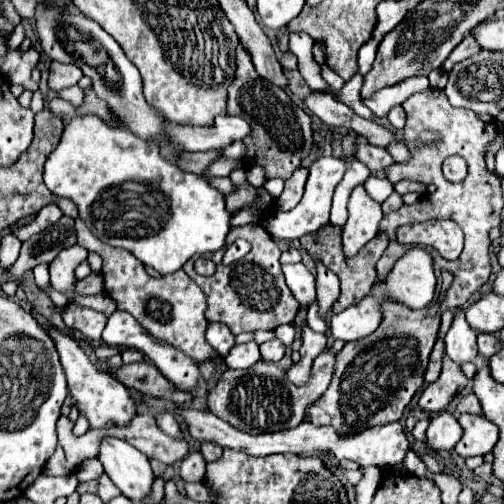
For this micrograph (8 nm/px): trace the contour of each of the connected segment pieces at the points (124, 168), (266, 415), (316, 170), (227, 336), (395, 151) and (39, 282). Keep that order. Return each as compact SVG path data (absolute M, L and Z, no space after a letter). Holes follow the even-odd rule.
M81 116L65 120L65 130L59 146L45 162L43 180L53 194L71 198L81 210L87 228L109 246L133 252L145 266L155 268L159 274L177 272L191 256L215 252L225 246L231 228L231 212L225 206L225 196L213 188L203 176L183 172L175 162L161 158L159 146L137 138L131 130L109 128L97 116ZM123 182L153 184L153 188L115 188Z
M325 350L321 356L315 358L313 368L311 368L311 378L303 386L295 386L287 378L285 370L281 370L277 364L265 362L265 360L259 360L257 364L253 364L247 370L225 370L221 374L221 378L217 380L215 388L209 392L207 410L247 434L265 434L265 432L293 428L305 416L303 406L307 408L307 404L311 402L309 390L315 390L315 400L319 400L323 396L323 392L327 390L327 386L331 382L333 366L335 366L335 356L329 350Z
M319 158L309 166L309 178L305 184L305 194L301 202L289 210L289 212L275 212L265 228L269 234L281 240L299 240L307 234L317 234L325 224L329 224L329 208L331 208L331 196L335 192L335 186L341 182L343 174L347 170L347 162L343 158Z
M217 322L209 324L205 338L209 340L209 344L217 350L221 358L235 346L235 334L225 324L217 324Z
M393 143L388 146L388 152L391 154L395 162L406 162L409 161L411 155L404 144Z
M39 264L32 271L36 285L45 291L50 286L48 264Z

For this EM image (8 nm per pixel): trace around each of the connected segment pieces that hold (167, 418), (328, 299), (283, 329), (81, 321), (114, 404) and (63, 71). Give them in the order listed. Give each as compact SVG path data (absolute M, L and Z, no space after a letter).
M157 414L157 424L159 424L159 428L165 434L181 438L181 428L179 428L179 424L177 424L177 420L175 420L173 414Z
M315 262L317 274L315 274L315 284L317 284L317 300L319 300L319 316L325 316L333 302L339 298L339 278L323 266L323 262Z
M281 325L277 327L274 330L274 332L275 332L276 338L281 340L281 342L283 342L283 344L285 344L287 348L291 347L295 338L295 329L293 328L293 326Z
M71 302L63 308L61 316L69 328L81 330L91 340L101 340L101 330L105 328L105 322L107 322L105 314L91 310L91 308L85 308L77 302Z
M47 328L49 336L53 338L59 356L61 356L61 364L69 382L69 392L75 398L75 406L87 414L91 428L109 428L109 426L125 426L129 424L129 420L135 416L135 398L129 394L129 390L113 376L109 374L101 374L97 370L97 366L93 366L89 362L89 358L85 356L85 352L77 346L75 340L71 340L69 336L61 334L55 328Z
M51 62L51 74L49 74L49 88L59 92L63 88L69 88L79 82L83 72L75 64L63 64L63 62Z

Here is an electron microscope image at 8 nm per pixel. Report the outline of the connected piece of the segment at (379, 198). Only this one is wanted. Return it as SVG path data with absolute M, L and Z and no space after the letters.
M369 176L364 186L369 196L380 204L394 192L394 185L383 177Z

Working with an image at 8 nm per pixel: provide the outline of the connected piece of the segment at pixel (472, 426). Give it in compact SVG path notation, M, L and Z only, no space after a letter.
M461 414L459 424L463 426L463 438L455 446L455 452L459 456L485 456L497 444L499 428L485 416Z

